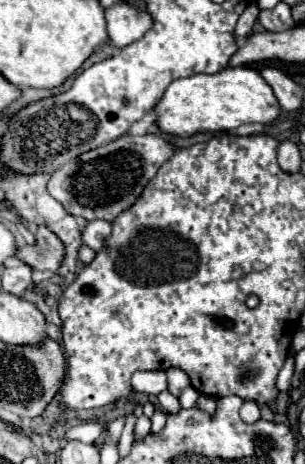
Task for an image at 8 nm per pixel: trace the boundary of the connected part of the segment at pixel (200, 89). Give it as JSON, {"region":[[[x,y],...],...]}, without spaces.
{"region":[[[228,67],[218,73],[198,73],[172,81],[158,105],[154,105],[156,125],[162,133],[174,137],[194,137],[202,131],[228,131],[244,123],[272,123],[280,105],[272,87],[250,67]]]}

